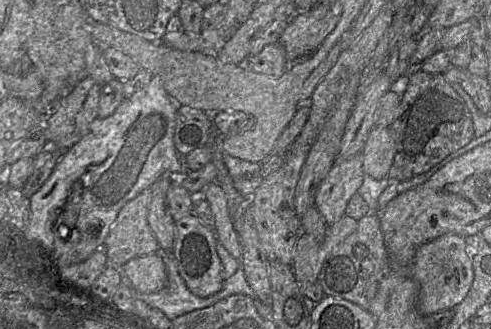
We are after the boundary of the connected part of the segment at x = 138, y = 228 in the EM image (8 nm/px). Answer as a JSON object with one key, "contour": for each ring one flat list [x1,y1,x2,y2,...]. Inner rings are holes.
{"contour":[[148,188,119,211,102,247,107,258,107,267,120,269,135,257,161,253,148,222,149,200]]}

